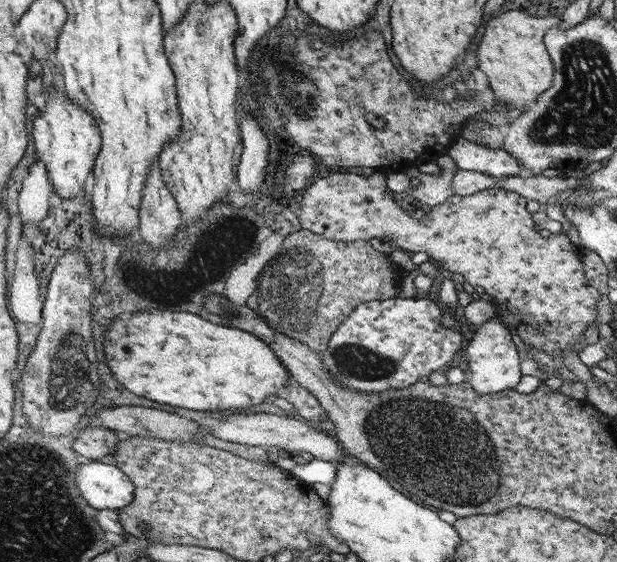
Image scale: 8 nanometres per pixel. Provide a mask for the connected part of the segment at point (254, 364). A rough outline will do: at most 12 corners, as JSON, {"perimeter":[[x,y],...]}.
{"perimeter":[[195,312],[115,320],[115,380],[215,412],[283,396],[257,336]]}

